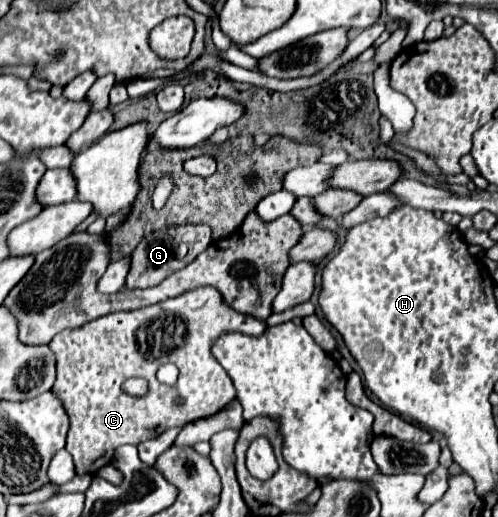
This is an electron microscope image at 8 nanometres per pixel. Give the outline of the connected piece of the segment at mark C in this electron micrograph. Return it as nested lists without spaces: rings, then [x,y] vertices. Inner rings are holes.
[[[211,287],[193,289],[189,293],[183,293],[179,297],[165,299],[161,303],[141,307],[137,311],[119,311],[109,313],[103,317],[97,317],[95,321],[89,321],[77,329],[65,329],[53,337],[49,347],[57,355],[57,381],[53,385],[53,393],[59,395],[63,401],[63,407],[69,413],[71,429],[67,435],[67,451],[73,455],[75,471],[77,475],[85,473],[97,473],[101,467],[109,465],[113,461],[113,453],[119,445],[131,443],[139,445],[147,439],[153,439],[161,435],[165,429],[171,427],[183,427],[191,421],[211,417],[223,409],[223,405],[229,405],[235,399],[235,389],[221,365],[211,355],[211,343],[227,333],[227,331],[241,331],[245,335],[261,335],[267,329],[265,321],[257,321],[255,317],[249,317],[245,313],[237,313],[229,305],[225,305],[221,293]],[[163,363],[175,363],[179,367],[179,379],[173,387],[161,385],[155,379],[157,367]],[[129,377],[143,377],[149,381],[149,393],[141,399],[129,397],[121,391],[123,381]]]

